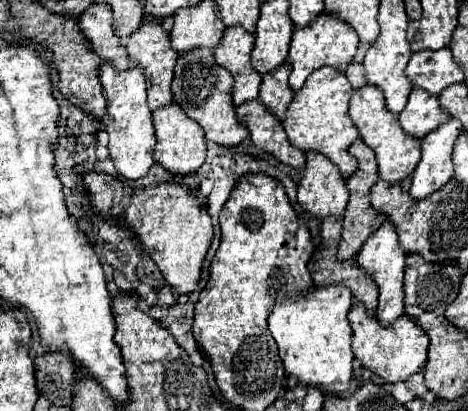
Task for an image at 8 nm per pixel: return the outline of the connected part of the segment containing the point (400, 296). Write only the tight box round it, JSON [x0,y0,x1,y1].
[358,221,406,325]

